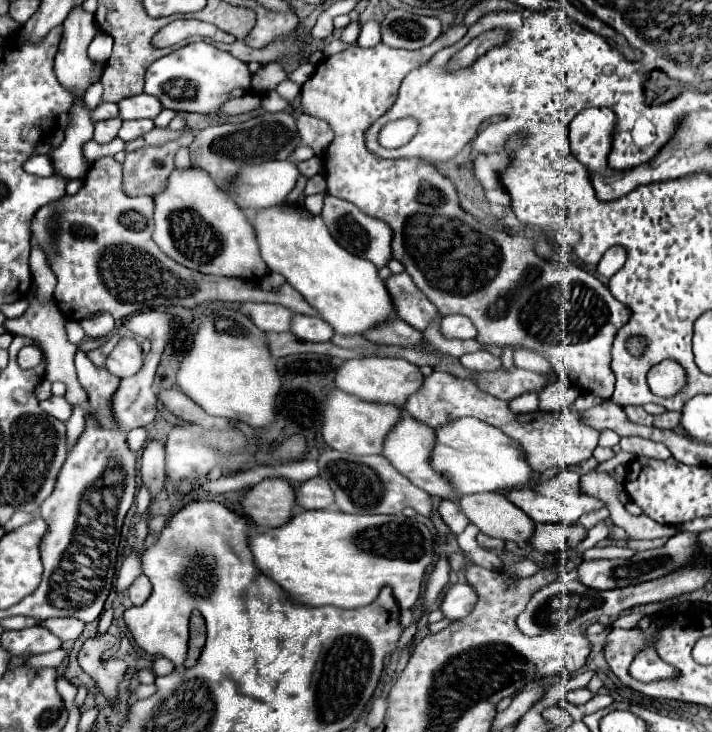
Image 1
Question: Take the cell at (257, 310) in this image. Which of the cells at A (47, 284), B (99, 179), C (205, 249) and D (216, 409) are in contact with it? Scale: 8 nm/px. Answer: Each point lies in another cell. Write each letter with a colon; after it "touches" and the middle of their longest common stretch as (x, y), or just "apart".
A: apart
B: touches (270, 303)
C: apart
D: touches (251, 321)

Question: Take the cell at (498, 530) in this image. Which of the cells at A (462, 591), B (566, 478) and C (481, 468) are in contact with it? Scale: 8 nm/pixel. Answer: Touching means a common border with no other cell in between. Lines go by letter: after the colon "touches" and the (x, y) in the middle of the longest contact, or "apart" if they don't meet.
A: apart
B: touches (518, 507)
C: touches (481, 492)

